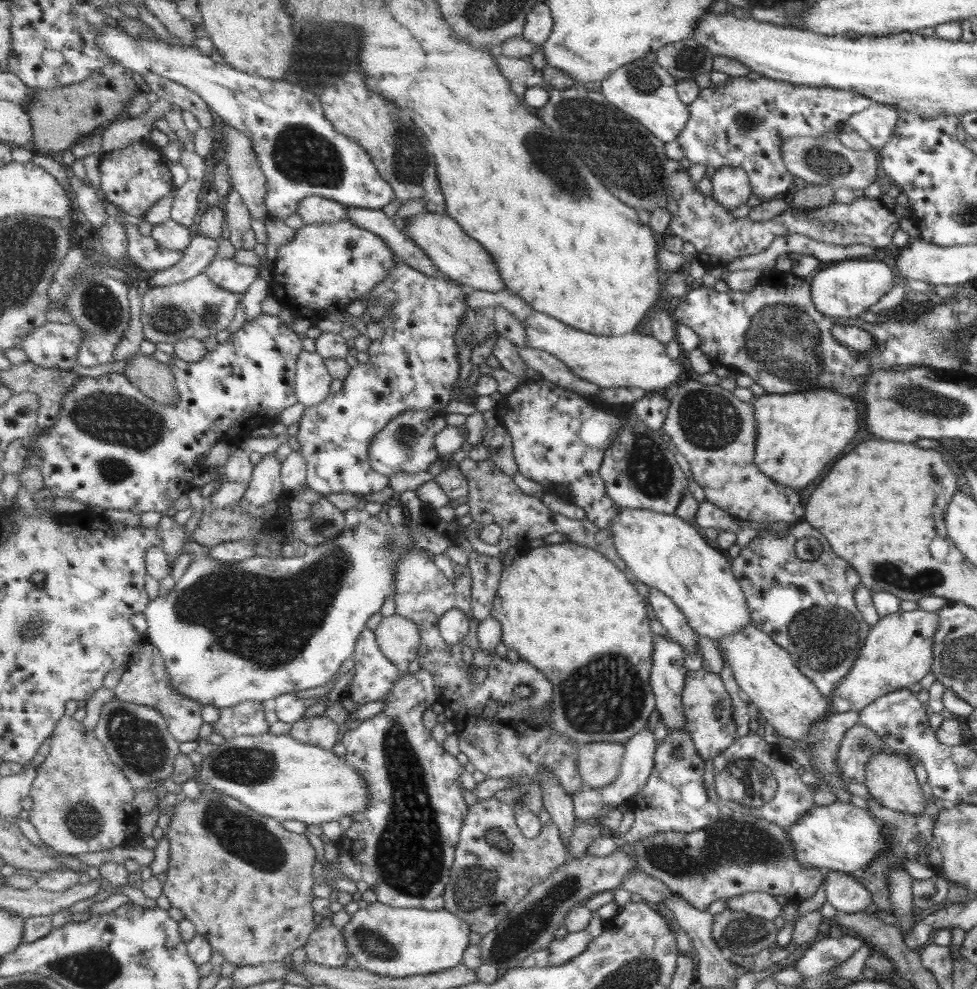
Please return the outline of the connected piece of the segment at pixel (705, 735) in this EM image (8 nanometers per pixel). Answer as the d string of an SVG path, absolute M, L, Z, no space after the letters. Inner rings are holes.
M706 670L688 672L688 684L684 691L684 702L687 711L687 729L695 738L696 746L704 760L713 759L730 747L738 738L736 724L732 718L732 700L724 690L720 675Z

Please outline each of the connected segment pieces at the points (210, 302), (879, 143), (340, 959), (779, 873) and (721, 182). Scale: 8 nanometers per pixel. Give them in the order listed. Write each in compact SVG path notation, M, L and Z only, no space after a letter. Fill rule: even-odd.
M204 272L184 282L163 286L144 287L141 321L145 338L156 343L167 342L175 345L187 338L198 338L206 342L208 337L228 329L236 318L236 308L245 294L234 293L212 282Z
M872 101L866 110L852 114L846 126L862 136L874 150L881 149L892 136L898 111L894 106Z
M334 924L328 928L316 930L305 947L309 960L332 968L346 966L350 960L351 951L348 949L345 938L343 930Z
M750 813L726 815L704 830L692 833L668 831L658 833L656 837L642 837L631 845L630 851L640 871L662 880L676 895L688 900L703 912L708 911L714 901L727 900L750 892L766 892L772 897L785 896L788 902L807 901L816 894L827 874L825 869L807 870L807 867L800 866L796 862L786 829Z
M722 166L715 169L711 178L713 198L725 208L733 210L738 206L748 206L752 202L752 186L747 171L734 166Z

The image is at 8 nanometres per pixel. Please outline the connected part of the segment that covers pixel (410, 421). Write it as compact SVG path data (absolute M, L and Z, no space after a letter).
M409 411L402 413L373 441L371 466L380 474L394 476L400 472L420 474L428 472L430 466L441 460L441 453L436 445L436 438L448 427L446 416L431 411Z

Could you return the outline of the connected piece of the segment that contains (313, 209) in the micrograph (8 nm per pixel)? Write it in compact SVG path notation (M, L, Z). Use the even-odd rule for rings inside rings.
M320 195L304 199L299 213L307 224L336 223L350 219L346 205Z

